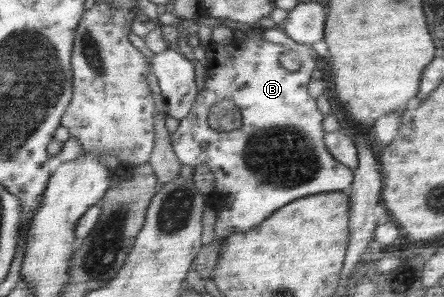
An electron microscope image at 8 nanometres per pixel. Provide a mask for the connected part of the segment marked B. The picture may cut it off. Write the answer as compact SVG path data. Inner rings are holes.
M249 32L236 33L231 43L227 46L217 45L211 41L206 47L205 54L205 59L207 60L207 67L205 67L205 88L199 92L198 97L196 96L192 111L188 113L188 117L180 120L177 130L170 133L172 148L177 154L179 161L182 164L193 167L201 165L202 163L209 165L209 169L211 169L215 175L215 189L212 192L215 193L215 195L219 195L219 199L225 197L225 205L221 205L221 209L217 212L215 221L214 239L217 239L217 241L223 241L225 238L229 237L229 235L237 233L237 231L247 231L247 229L251 229L251 227L257 227L257 225L263 223L273 211L277 211L279 207L291 203L293 199L325 192L345 192L349 190L350 185L354 181L354 170L339 163L339 161L337 161L330 153L327 153L327 148L324 144L325 131L321 129L323 112L318 108L318 105L315 105L315 99L309 99L309 95L307 95L307 91L305 91L305 89L307 89L307 83L311 81L311 71L316 69L315 61L311 61L311 59L303 60L295 71L289 71L288 69L281 67L281 62L279 61L281 55L285 53L285 50L286 47L284 45L269 43L266 40L262 40L259 36L249 36ZM221 100L234 101L237 104L237 107L240 107L243 124L238 130L234 130L233 132L218 132L217 130L211 129L211 126L208 124L208 113L210 112L211 106ZM203 142L209 143L209 146L205 151L201 150L201 143Z

